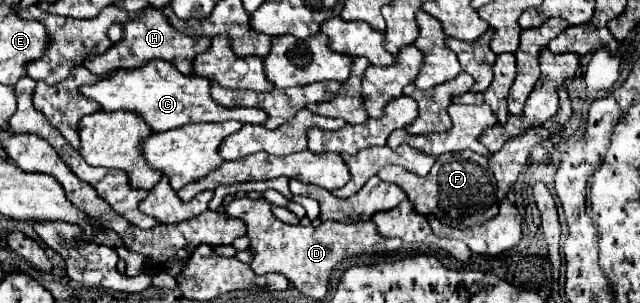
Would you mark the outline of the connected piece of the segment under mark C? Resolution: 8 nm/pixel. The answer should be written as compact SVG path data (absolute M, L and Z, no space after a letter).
M155 59L137 69L119 69L109 81L99 81L95 85L83 85L81 93L97 101L105 111L135 111L139 113L153 131L169 131L191 123L217 123L217 121L241 121L241 123L259 123L267 121L267 113L259 109L241 109L241 107L221 107L211 97L211 83L205 77L185 77L167 61Z

